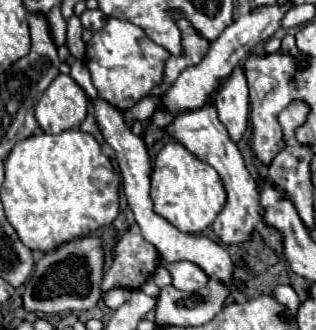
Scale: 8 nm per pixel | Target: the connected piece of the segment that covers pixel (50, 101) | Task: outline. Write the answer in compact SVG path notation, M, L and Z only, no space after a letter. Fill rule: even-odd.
M59 74L51 86L43 92L35 118L45 134L61 134L71 128L79 128L85 120L89 98L83 88L65 74Z

